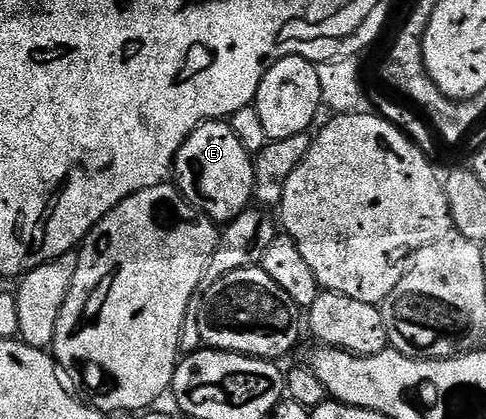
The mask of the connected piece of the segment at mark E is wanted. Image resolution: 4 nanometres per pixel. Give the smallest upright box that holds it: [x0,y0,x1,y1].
[173,121,255,224]

